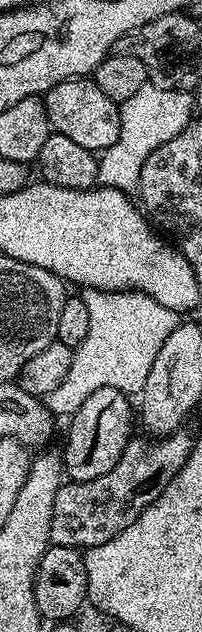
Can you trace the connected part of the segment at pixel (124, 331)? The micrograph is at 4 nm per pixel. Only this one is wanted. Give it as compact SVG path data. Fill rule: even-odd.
M87 289L82 298L85 307L89 307L89 332L73 351L75 358L69 375L65 375L65 383L61 383L57 391L49 391L45 399L47 410L59 419L74 415L81 403L85 403L93 391L101 391L101 387L113 387L128 395L142 391L153 359L157 359L157 351L161 351L161 343L165 343L181 323L180 314L161 307L157 299L144 293Z

